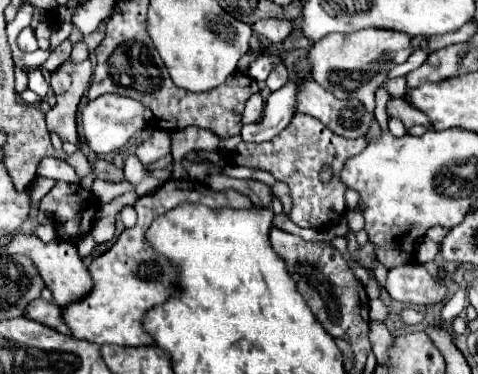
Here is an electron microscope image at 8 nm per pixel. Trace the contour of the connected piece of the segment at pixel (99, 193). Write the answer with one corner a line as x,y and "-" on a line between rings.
94,178
94,182
92,182
92,194
100,202
112,202
116,196
120,196
120,194
124,194
128,190
132,190
132,186
126,180
118,182
118,184
112,184
112,182
104,182
100,178

